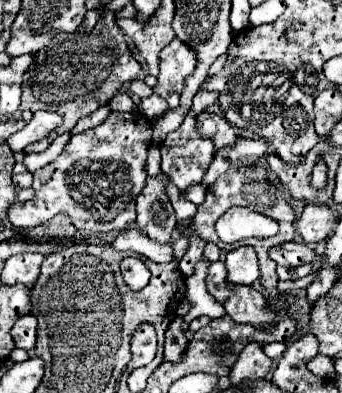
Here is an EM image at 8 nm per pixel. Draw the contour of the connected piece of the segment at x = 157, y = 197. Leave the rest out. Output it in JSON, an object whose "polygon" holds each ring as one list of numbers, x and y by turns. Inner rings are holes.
{"polygon":[[164,174,158,178,148,178,146,188,136,198,136,208,138,208,136,224,148,238,152,238,160,244,168,244,170,236,176,228,174,208,172,208,168,196,164,194,166,182,168,182,168,178]]}

